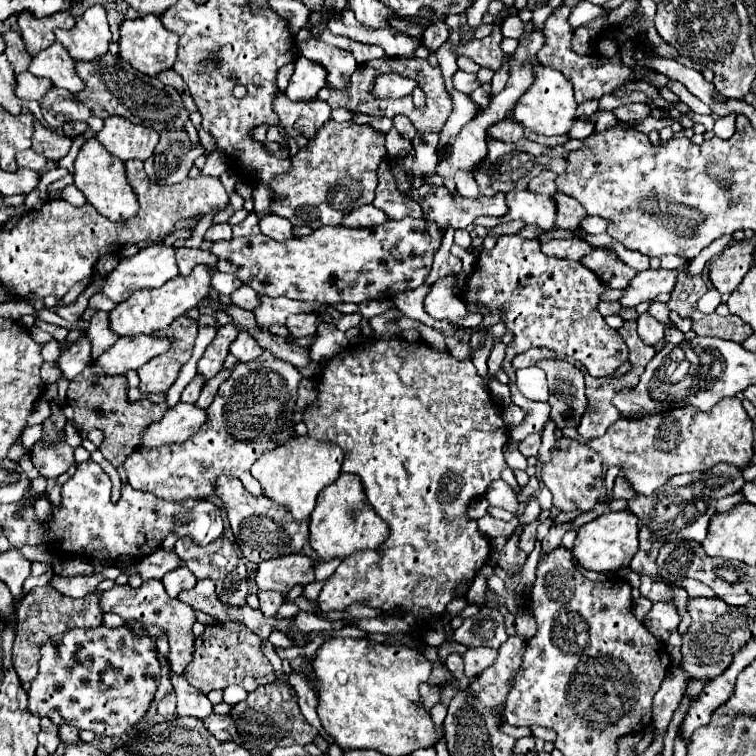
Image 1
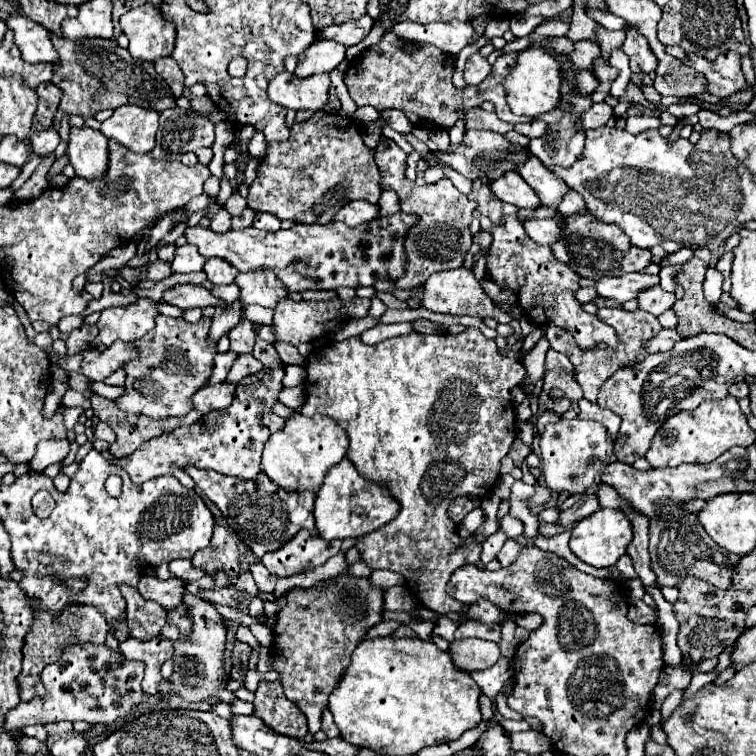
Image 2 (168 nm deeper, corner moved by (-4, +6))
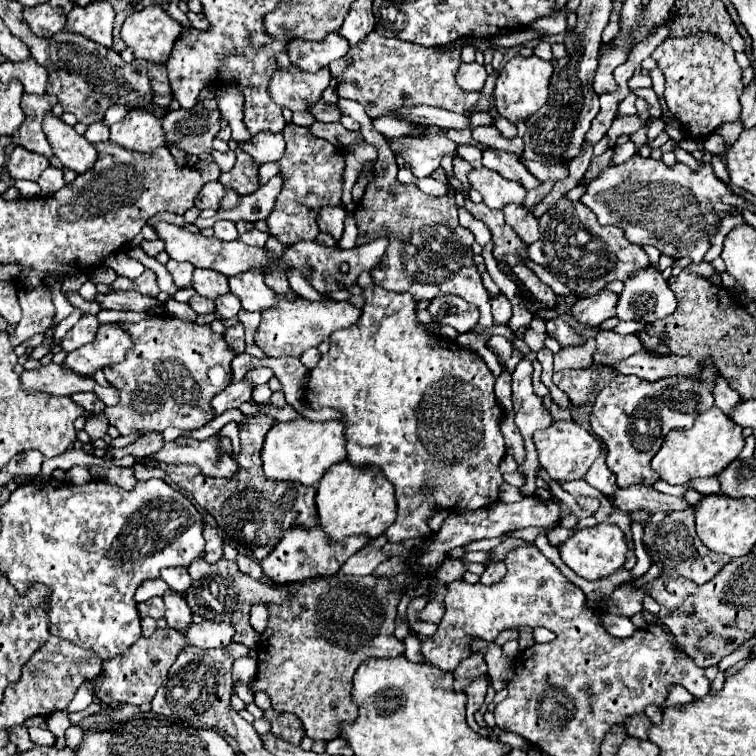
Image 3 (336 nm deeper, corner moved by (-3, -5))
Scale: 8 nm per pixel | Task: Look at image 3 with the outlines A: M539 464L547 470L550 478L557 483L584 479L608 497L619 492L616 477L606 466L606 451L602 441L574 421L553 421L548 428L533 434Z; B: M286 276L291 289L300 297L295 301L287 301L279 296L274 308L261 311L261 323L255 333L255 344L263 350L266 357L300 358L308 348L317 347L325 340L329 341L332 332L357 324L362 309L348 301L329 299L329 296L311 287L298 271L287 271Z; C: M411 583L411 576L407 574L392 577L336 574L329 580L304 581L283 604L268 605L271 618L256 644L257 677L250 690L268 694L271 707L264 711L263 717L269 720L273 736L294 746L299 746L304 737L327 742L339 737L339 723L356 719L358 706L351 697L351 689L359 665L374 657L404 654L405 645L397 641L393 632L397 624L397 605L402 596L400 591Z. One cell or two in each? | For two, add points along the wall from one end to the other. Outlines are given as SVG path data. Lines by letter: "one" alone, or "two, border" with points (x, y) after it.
A: two, border (604, 450), (594, 459), (584, 478)
B: two, border (300, 297), (313, 301), (328, 299)
C: two, border (271, 707), (292, 713), (302, 724), (306, 736)

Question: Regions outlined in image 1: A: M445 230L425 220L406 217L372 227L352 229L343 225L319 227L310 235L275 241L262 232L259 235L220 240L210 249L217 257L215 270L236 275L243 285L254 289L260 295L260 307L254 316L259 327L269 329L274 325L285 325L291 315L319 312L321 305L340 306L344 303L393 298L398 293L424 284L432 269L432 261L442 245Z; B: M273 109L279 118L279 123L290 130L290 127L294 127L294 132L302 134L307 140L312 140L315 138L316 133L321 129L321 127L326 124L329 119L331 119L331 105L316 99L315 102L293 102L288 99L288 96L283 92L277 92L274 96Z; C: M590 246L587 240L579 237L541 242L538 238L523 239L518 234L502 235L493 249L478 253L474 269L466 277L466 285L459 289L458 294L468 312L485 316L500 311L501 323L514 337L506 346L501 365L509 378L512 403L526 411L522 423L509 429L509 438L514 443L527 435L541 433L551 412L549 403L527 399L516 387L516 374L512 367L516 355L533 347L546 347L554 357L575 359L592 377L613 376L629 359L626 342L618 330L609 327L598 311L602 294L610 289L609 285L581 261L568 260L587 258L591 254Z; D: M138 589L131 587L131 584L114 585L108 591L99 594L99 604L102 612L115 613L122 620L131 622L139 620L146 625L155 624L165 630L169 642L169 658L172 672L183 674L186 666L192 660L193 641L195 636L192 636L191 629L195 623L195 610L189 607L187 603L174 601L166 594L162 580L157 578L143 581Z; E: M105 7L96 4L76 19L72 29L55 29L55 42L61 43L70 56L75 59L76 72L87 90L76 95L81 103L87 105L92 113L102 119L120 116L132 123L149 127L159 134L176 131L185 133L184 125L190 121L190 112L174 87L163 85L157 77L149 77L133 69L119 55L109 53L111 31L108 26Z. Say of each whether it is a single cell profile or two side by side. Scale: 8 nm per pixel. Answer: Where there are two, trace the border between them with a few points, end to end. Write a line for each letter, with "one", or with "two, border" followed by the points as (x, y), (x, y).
A: two, border (260, 295), (264, 294), (268, 297), (282, 295), (289, 298), (309, 299), (321, 304)
B: one
C: two, border (541, 242), (540, 248), (546, 254), (567, 259)
D: one
E: two, border (108, 52), (95, 60), (76, 61)

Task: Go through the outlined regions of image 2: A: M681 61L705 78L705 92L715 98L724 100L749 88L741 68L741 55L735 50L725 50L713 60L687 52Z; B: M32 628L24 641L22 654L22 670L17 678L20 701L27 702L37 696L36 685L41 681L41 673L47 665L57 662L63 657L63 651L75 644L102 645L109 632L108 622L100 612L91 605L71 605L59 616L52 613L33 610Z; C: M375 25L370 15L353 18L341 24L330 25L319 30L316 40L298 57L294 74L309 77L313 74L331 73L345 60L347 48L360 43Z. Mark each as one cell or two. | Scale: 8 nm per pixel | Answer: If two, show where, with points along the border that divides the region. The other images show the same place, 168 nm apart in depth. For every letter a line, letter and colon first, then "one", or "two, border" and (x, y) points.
A: one
B: one
C: two, border (316, 39), (335, 40), (347, 47)

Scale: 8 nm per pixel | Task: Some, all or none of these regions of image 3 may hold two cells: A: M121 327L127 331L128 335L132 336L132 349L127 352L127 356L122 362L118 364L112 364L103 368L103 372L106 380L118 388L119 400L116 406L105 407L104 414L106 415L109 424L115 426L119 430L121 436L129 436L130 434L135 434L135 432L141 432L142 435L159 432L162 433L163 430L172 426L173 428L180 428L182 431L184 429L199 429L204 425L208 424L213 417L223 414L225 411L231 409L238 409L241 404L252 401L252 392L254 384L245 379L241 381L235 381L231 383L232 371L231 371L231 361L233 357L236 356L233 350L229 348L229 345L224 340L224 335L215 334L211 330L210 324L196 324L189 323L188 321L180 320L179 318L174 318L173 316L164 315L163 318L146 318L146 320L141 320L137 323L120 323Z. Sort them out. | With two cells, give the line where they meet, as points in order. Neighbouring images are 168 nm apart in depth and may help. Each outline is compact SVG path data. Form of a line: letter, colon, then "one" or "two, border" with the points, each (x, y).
A: two, border (230, 383), (210, 400), (210, 407), (214, 416)

